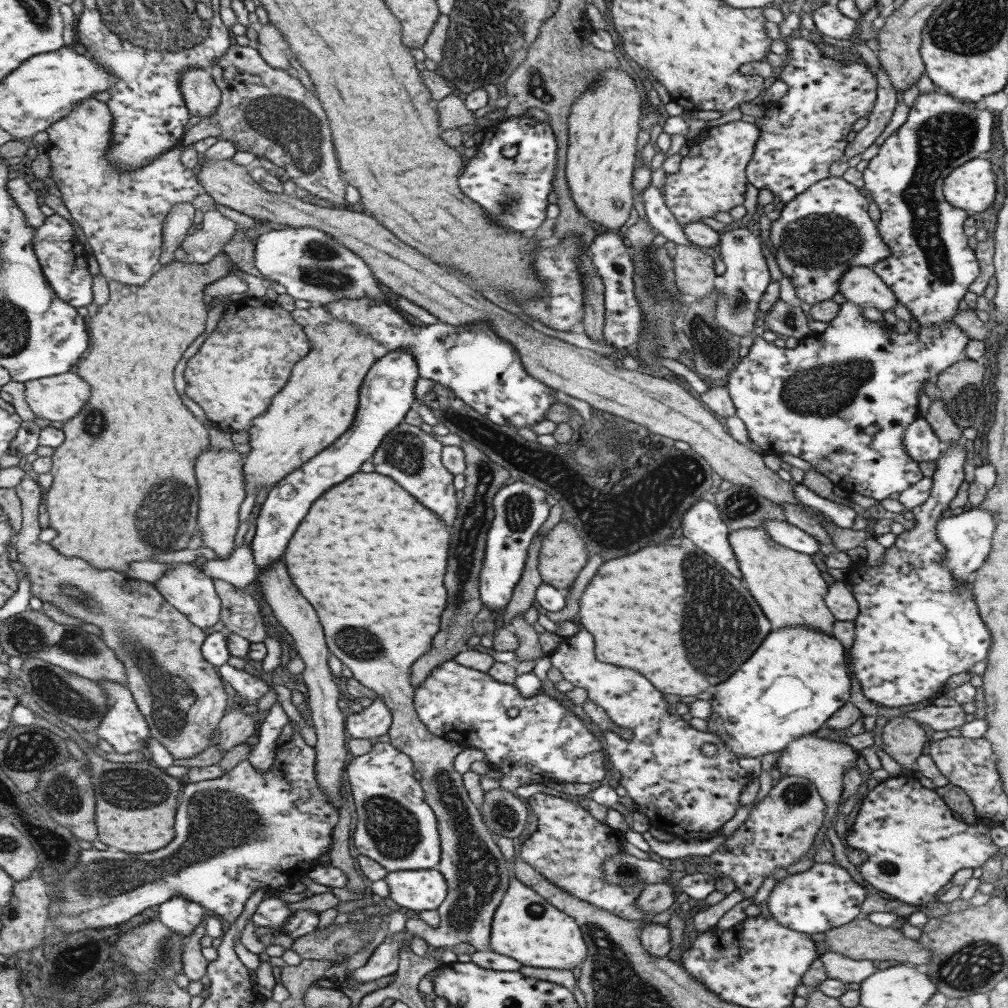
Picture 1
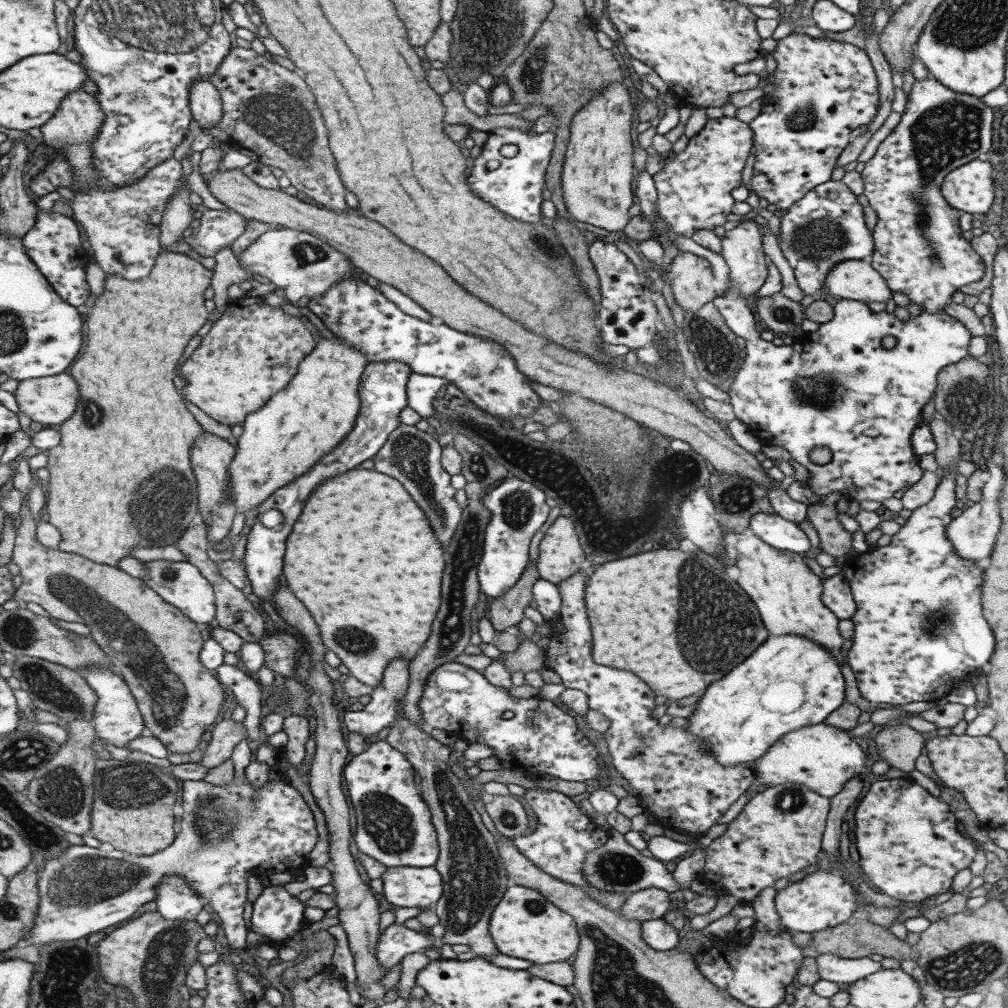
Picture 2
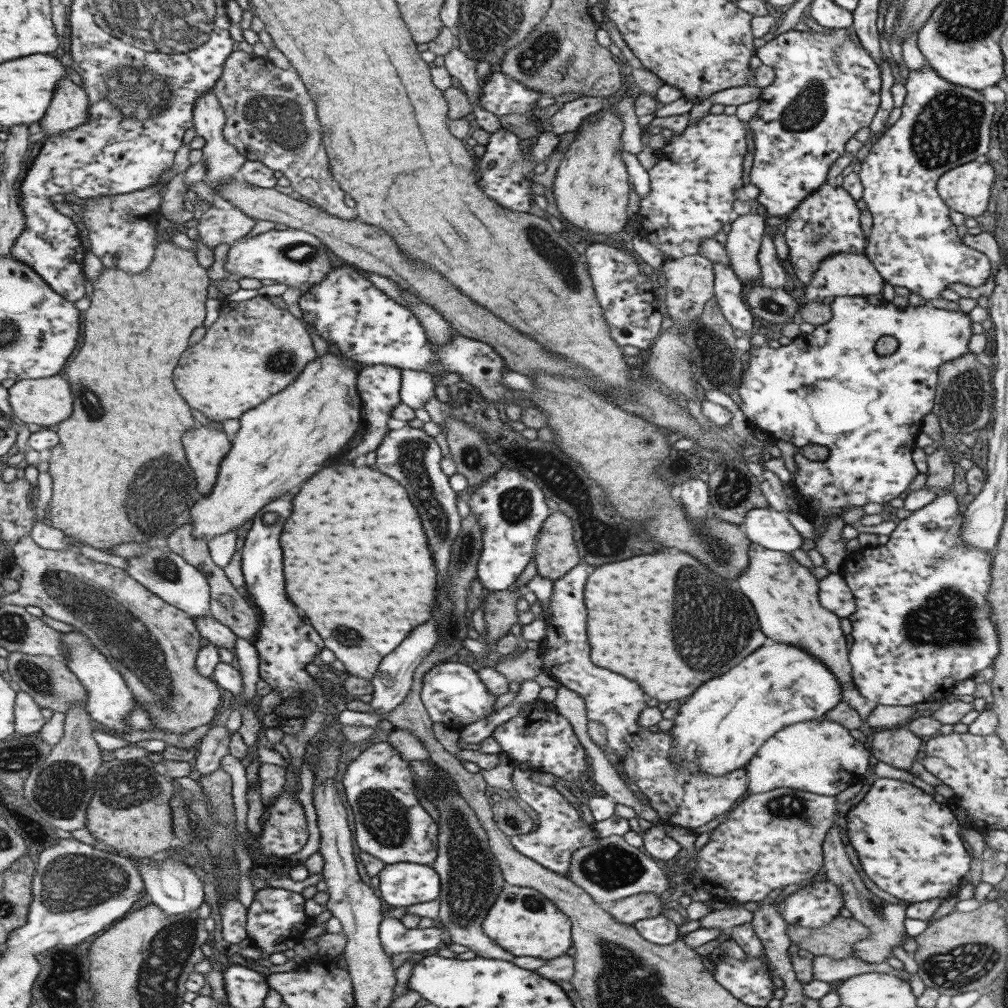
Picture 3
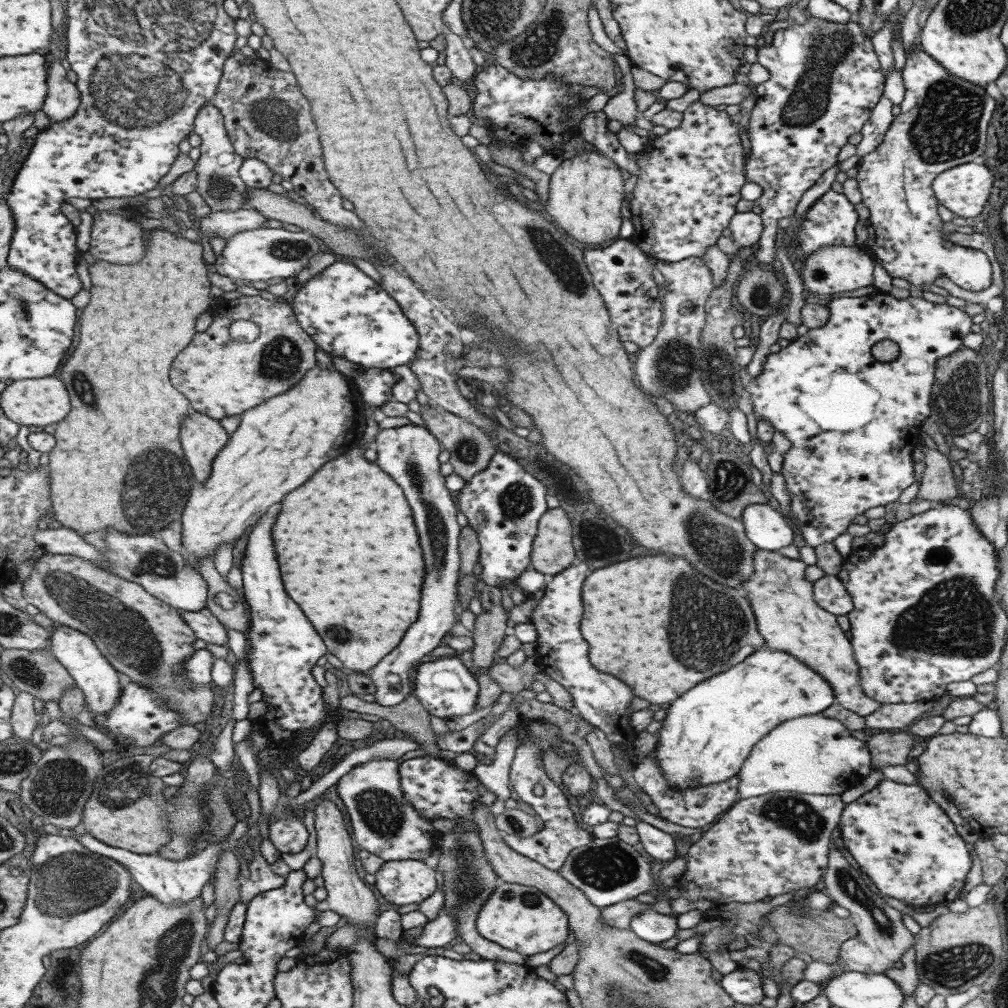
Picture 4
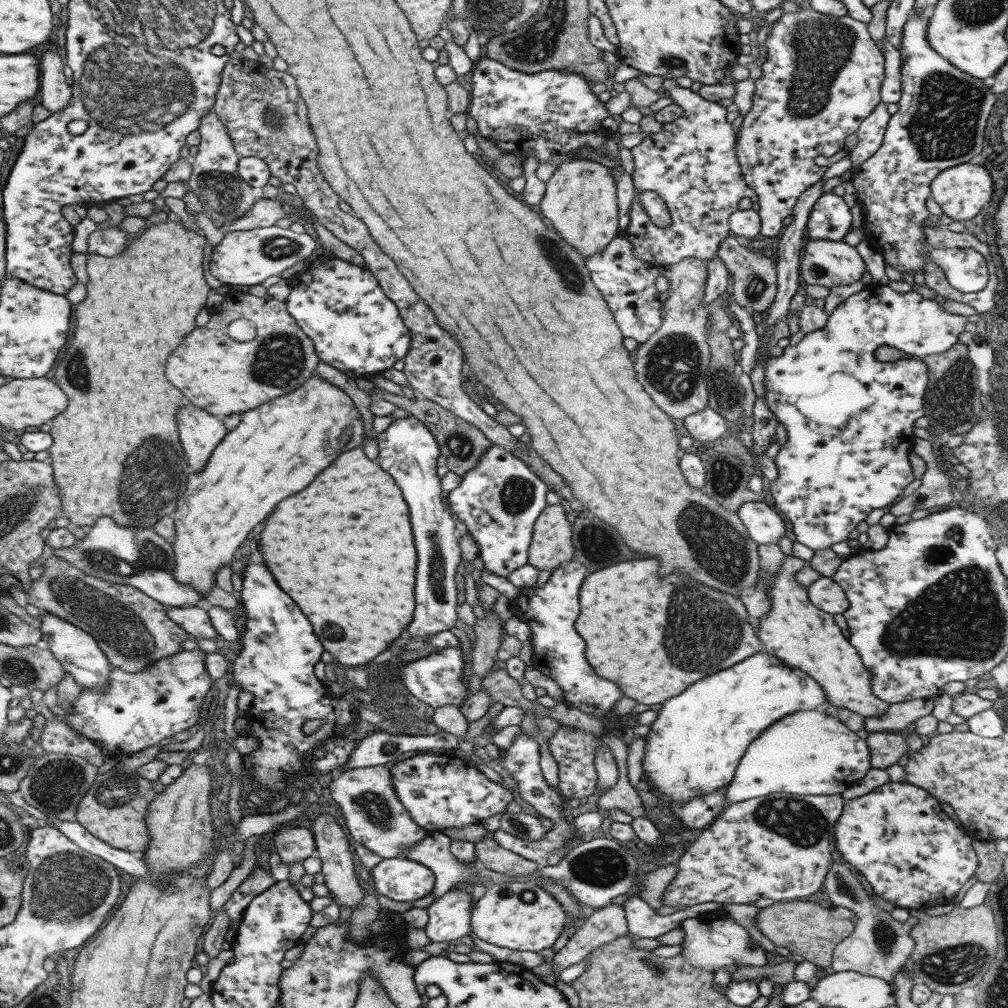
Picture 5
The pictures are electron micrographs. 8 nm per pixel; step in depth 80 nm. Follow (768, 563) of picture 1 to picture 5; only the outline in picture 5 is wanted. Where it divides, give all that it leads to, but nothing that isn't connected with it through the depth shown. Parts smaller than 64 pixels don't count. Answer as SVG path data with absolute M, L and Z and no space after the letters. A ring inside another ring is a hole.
M786 555L770 584L769 611L765 617L761 617L756 635L763 652L804 672L809 679L819 683L828 705L850 710L864 719L881 716L889 703L871 694L871 673L863 666L857 652L846 640L846 634L835 625L833 616L815 608L809 602L806 587L794 579L794 572L805 564L807 562L800 558Z

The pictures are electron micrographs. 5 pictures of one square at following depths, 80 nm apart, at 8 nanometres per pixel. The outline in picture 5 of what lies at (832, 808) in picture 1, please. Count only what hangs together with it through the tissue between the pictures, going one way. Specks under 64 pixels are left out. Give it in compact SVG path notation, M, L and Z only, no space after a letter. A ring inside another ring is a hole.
M823 709L792 712L770 724L747 745L731 782L726 786L724 806L777 792L807 796L840 795L862 779L869 769L870 754L866 743L842 722L829 716Z

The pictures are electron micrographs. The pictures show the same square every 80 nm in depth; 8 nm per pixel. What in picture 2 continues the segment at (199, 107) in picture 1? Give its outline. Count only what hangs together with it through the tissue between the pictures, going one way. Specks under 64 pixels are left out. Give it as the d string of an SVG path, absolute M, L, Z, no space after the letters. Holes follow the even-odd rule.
M207 78L190 86L190 109L199 128L210 128L222 119L222 99L218 89Z

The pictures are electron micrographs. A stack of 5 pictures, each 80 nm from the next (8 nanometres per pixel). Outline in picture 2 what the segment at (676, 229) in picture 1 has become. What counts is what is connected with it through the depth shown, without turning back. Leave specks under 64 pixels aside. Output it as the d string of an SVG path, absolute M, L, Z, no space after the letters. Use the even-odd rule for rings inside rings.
M646 172L634 174L633 191L639 200L641 214L653 221L653 226L661 234L673 237L679 251L690 252L707 259L712 276L723 285L725 294L716 296L712 303L730 331L745 340L742 363L735 371L731 386L726 392L735 419L745 424L761 444L781 446L789 452L792 460L804 466L809 473L806 486L819 500L831 492L838 492L841 496L852 498L858 503L861 500L881 502L891 498L897 490L917 482L921 478L922 469L917 465L918 459L912 451L910 436L915 427L922 422L922 408L934 394L937 374L941 368L968 355L971 336L965 326L943 311L921 311L914 318L909 316L907 320L901 321L893 315L891 307L871 312L864 302L838 299L832 305L831 320L821 323L813 332L801 332L790 345L775 346L761 339L755 331L749 307L740 297L740 292L727 282L729 270L723 257L699 246L690 238L672 234L669 227L657 217L657 193L652 177ZM883 336L895 338L895 345L891 349L881 347ZM814 446L829 448L830 461L823 464L813 463L808 457L808 452Z

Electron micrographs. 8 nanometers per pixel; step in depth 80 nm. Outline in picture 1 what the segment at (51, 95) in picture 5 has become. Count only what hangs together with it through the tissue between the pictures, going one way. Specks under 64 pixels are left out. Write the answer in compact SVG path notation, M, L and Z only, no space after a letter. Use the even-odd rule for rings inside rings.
M94 97L78 102L74 106L74 111L53 123L46 130L49 135L46 146L50 159L49 180L59 189L64 205L85 234L94 252L92 260L99 264L100 275L108 283L121 282L131 286L145 286L161 266L164 222L169 212L177 204L190 203L195 196L204 193L204 188L198 183L192 170L183 165L181 145L139 169L123 171L111 165L111 160L107 159L107 156L113 144L113 123L114 116L108 103Z

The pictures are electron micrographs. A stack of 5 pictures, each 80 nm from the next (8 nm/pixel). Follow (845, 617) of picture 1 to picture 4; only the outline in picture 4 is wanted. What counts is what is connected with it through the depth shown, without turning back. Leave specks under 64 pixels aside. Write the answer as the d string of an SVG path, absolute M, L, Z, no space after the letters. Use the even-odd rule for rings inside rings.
M823 575L812 582L812 595L815 604L835 617L846 616L853 608L850 596L836 576Z

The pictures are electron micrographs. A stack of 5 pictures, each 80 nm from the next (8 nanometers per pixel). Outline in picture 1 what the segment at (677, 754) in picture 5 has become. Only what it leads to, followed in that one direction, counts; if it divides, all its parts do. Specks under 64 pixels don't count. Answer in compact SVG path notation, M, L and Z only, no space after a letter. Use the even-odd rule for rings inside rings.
M781 627L770 631L751 657L727 680L715 686L709 701L711 711L705 719L705 732L717 735L737 759L758 758L763 754L782 751L794 738L815 732L842 704L849 702L850 678L843 652L843 646L833 636L805 627Z

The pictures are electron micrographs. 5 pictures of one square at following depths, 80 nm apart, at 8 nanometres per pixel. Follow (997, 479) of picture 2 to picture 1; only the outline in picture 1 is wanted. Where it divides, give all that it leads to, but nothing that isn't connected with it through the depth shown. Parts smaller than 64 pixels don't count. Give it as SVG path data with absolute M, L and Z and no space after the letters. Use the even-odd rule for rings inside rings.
M973 507L958 515L940 518L937 522L936 535L945 551L942 565L953 574L953 578L963 582L987 558L987 552L989 552L989 546L991 546L991 532L993 532L993 526L995 526L993 516L991 516L991 512L987 512L981 507Z

